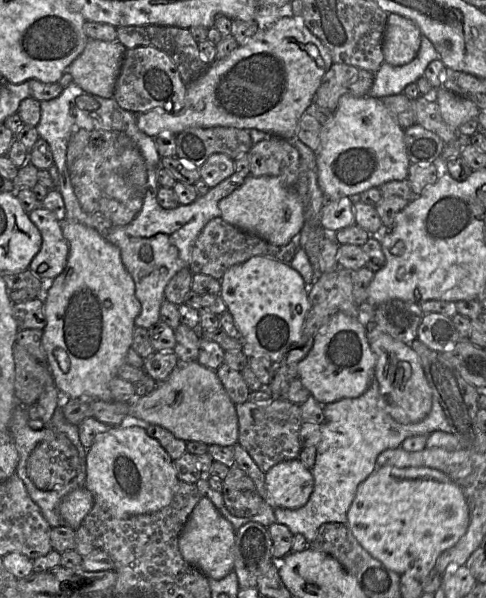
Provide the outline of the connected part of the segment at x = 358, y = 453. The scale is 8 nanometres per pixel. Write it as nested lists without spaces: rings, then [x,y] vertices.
[[[374,377],[369,388],[361,396],[324,405],[324,414],[321,440],[316,447],[316,460],[311,470],[314,490],[308,502],[298,509],[274,508],[276,522],[286,525],[293,535],[302,534],[308,546],[315,540],[321,525],[332,522],[347,524],[347,513],[357,487],[376,470],[376,460],[381,452],[400,447],[408,437],[428,436],[435,431],[452,433],[443,409],[435,398],[430,413],[422,421],[412,424],[396,422],[383,409],[383,401]]]

